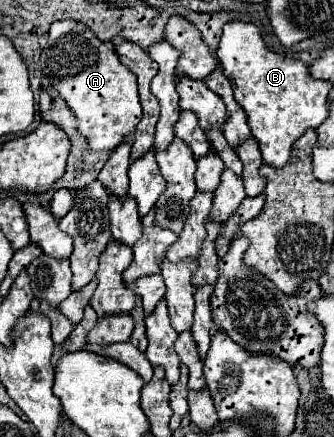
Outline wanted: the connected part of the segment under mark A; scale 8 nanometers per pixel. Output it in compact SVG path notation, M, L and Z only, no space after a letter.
M59 20L53 22L49 28L49 46L41 52L41 70L43 74L51 74L53 88L59 90L63 100L69 104L73 114L77 116L79 132L87 138L91 150L107 150L111 152L115 146L123 142L125 136L131 136L135 132L135 126L141 120L141 104L137 94L137 76L121 64L117 52L113 46L101 42L85 24L77 20Z

